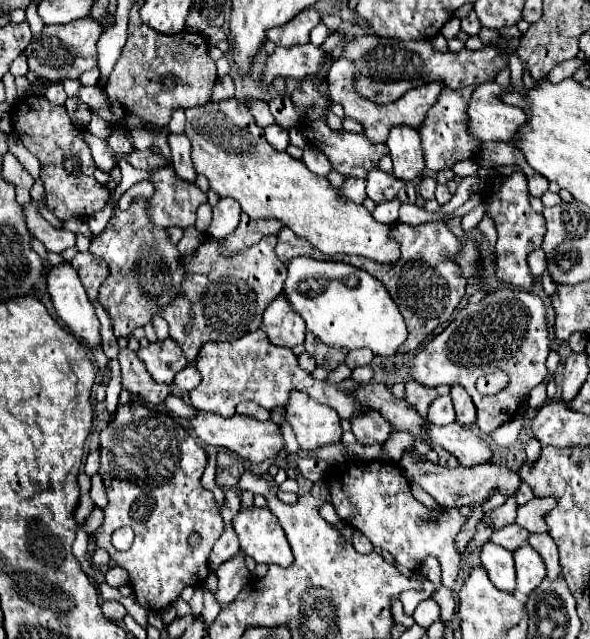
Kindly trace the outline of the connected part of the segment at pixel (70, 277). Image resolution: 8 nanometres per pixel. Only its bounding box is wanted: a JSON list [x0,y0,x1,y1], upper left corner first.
[47,262,101,350]

